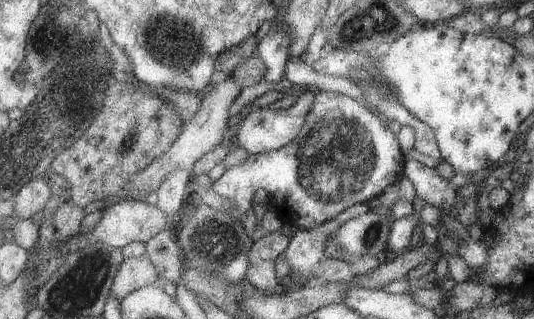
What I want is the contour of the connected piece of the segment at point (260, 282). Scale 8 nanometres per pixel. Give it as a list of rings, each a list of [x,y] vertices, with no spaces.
[[[281,229],[266,233],[265,236],[252,241],[247,252],[249,268],[245,278],[259,292],[269,295],[282,294],[279,290],[283,290],[283,286],[275,278],[273,262],[278,254],[285,252],[289,241],[289,234],[285,234]]]

